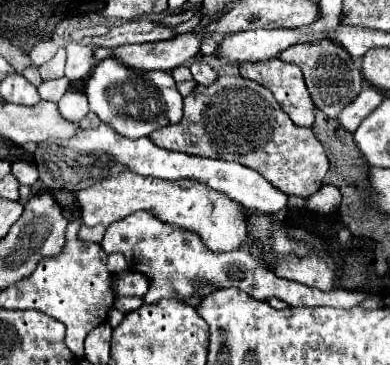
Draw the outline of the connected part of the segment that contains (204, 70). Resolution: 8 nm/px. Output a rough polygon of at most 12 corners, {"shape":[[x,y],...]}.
{"shape":[[204,61],[190,63],[196,83],[210,85],[218,73]]}

